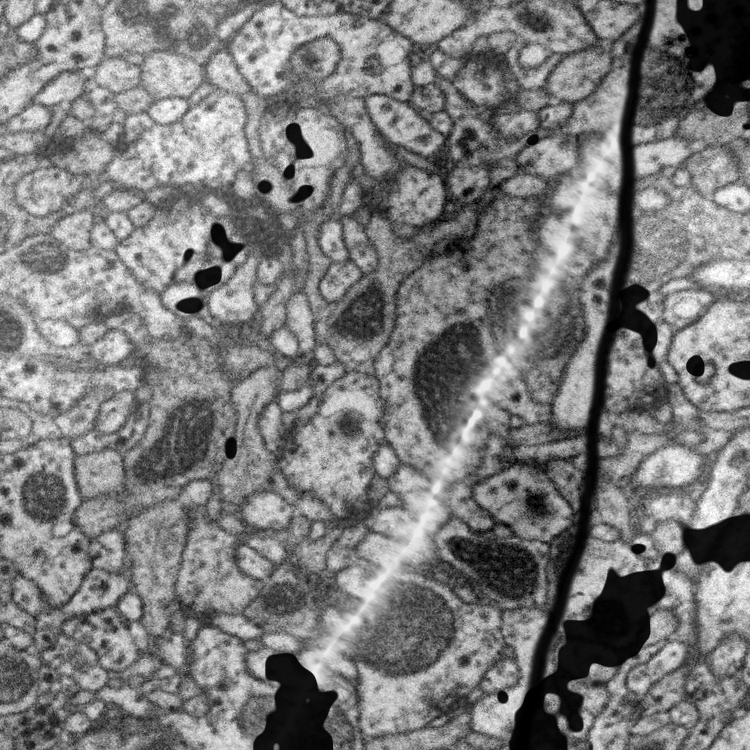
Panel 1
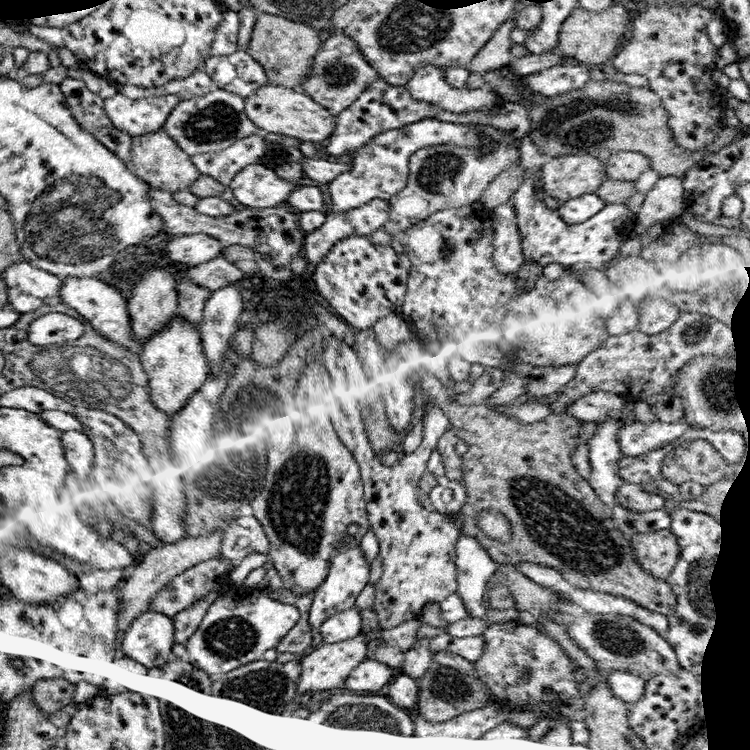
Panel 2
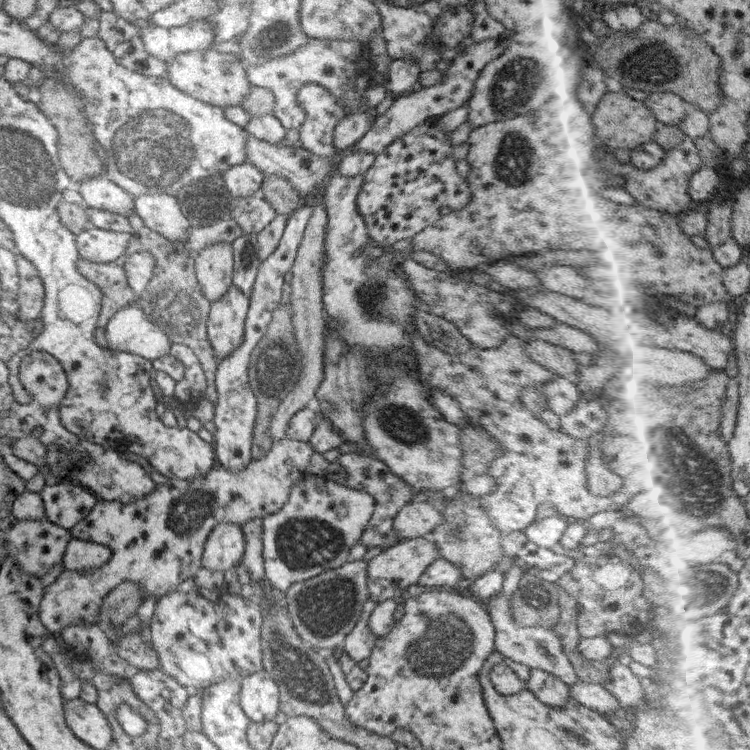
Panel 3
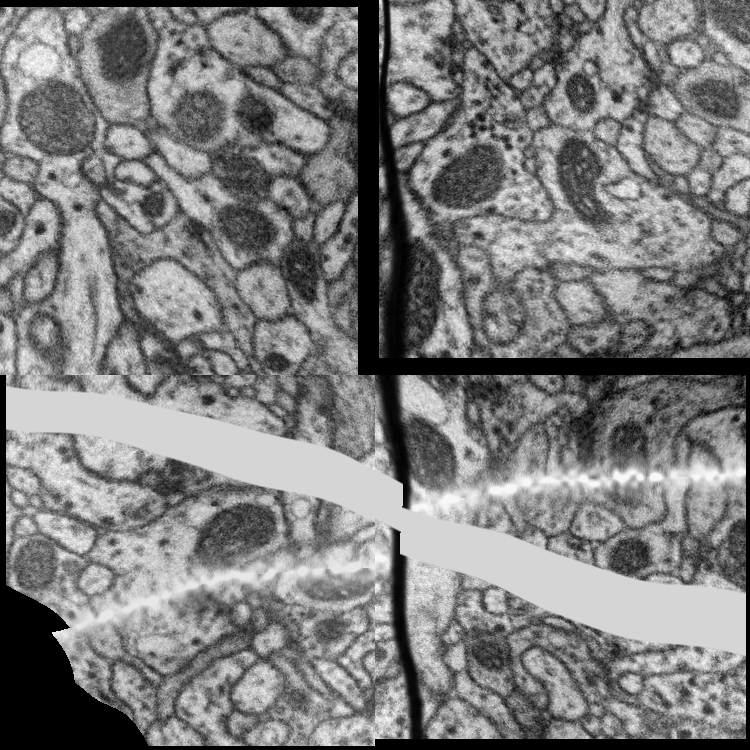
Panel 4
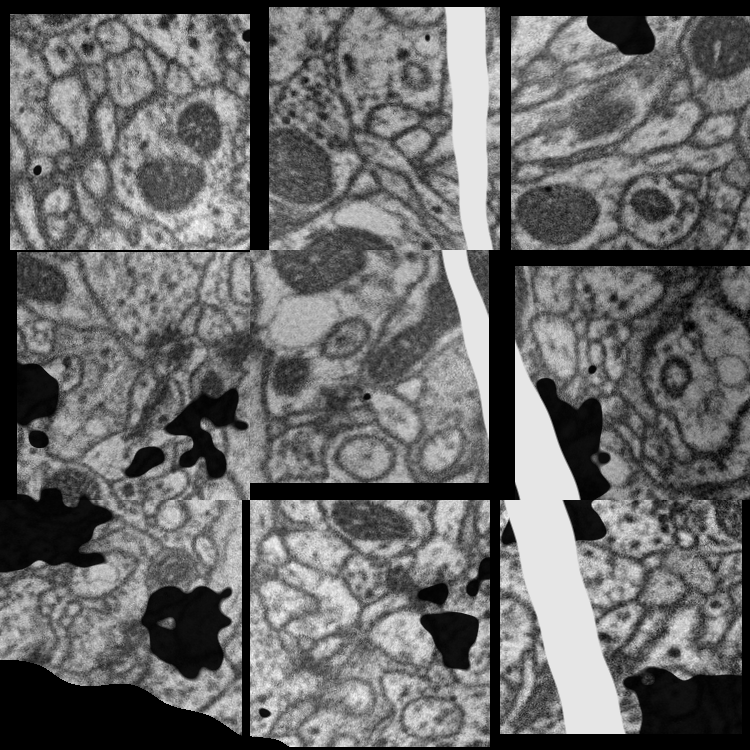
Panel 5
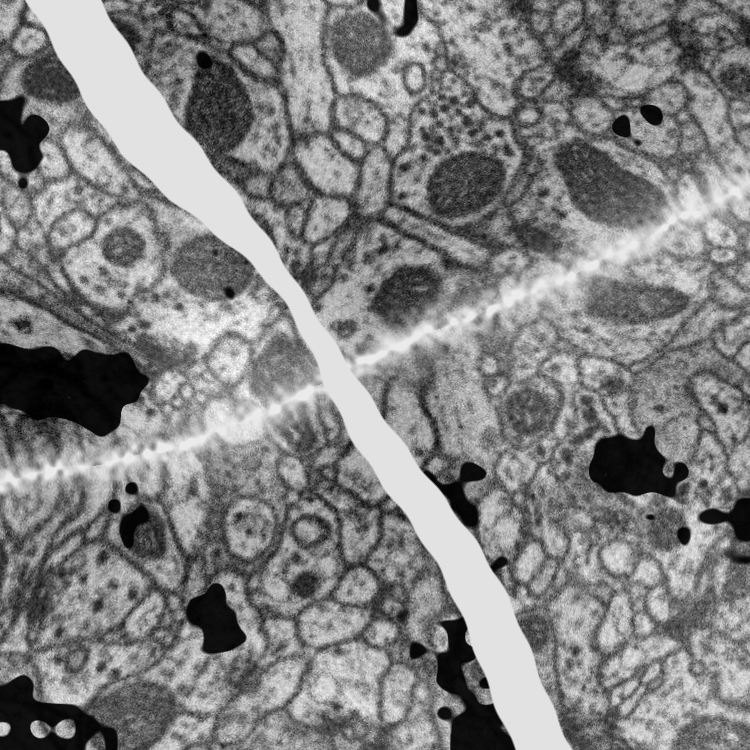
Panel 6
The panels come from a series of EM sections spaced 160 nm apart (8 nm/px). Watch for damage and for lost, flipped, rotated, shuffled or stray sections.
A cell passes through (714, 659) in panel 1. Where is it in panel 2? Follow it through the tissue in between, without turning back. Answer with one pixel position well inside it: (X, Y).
(19, 748)

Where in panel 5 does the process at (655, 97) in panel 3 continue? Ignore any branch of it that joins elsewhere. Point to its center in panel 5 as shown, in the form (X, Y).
(115, 38)

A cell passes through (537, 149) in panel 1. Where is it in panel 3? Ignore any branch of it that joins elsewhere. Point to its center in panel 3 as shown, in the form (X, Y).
(242, 181)

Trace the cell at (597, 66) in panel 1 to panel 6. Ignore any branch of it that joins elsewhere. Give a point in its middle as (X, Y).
(222, 16)

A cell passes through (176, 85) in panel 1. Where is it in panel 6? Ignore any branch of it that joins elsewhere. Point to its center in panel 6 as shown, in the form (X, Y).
(653, 135)

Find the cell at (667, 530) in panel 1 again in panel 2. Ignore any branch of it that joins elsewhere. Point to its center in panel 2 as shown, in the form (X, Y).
(52, 695)

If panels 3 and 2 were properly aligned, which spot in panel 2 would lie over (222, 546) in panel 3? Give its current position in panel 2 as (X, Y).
(140, 643)

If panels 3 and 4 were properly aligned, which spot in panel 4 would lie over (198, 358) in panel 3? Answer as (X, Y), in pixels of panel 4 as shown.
(242, 354)

